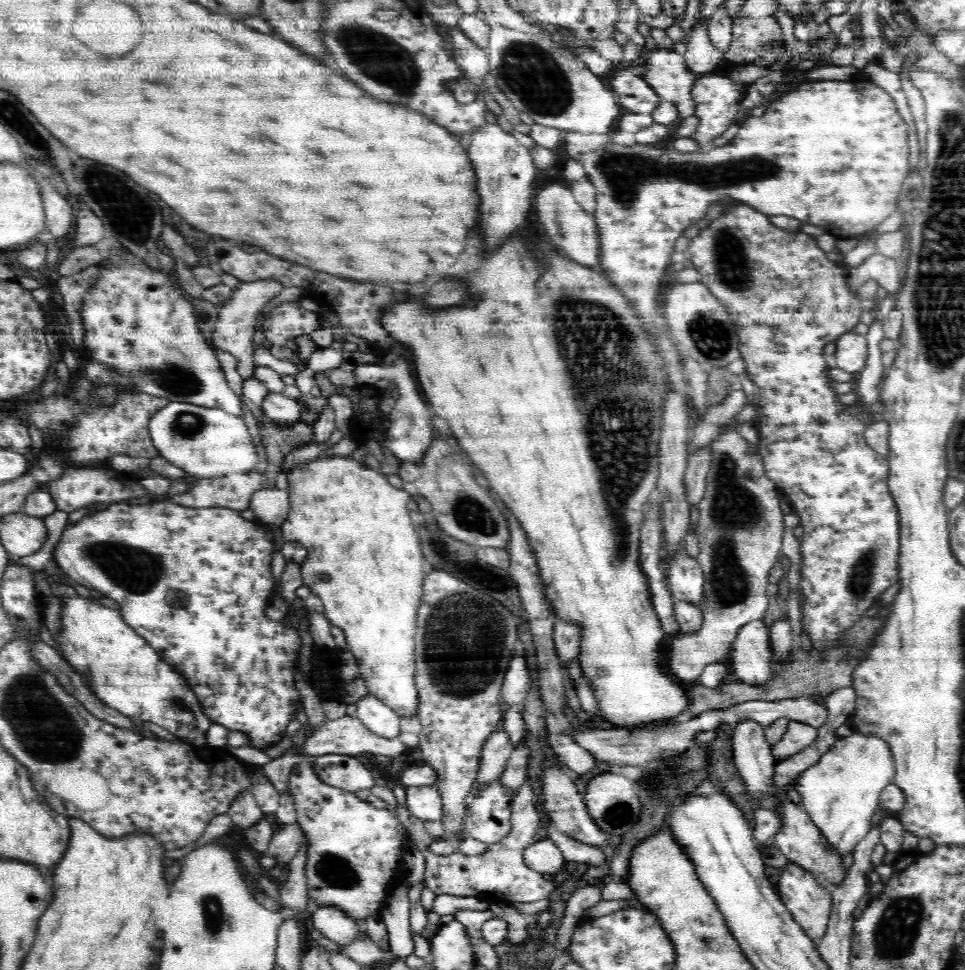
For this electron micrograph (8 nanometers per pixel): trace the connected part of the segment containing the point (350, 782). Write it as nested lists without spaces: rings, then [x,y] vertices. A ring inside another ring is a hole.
[[[326,754],[310,758],[311,767],[324,784],[355,793],[360,789],[371,789],[374,777],[359,757]]]

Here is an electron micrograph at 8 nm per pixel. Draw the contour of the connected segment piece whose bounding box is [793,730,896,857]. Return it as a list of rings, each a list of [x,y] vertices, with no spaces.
[[[854,730],[850,736],[838,740],[814,766],[804,770],[794,780],[793,788],[800,794],[799,804],[812,822],[843,857],[852,853],[872,829],[870,819],[880,808],[880,793],[885,786],[893,783],[895,772],[891,746],[876,734]]]

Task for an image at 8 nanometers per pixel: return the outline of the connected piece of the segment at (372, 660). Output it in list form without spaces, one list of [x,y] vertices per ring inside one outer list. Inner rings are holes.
[[[329,456],[317,457],[313,461],[300,463],[291,468],[287,475],[288,496],[290,503],[290,512],[288,518],[284,520],[284,524],[280,526],[282,531],[282,538],[275,543],[275,551],[281,552],[281,547],[285,542],[296,541],[304,548],[310,548],[301,564],[301,575],[303,576],[303,584],[310,588],[311,592],[319,596],[324,604],[324,617],[332,626],[336,626],[344,631],[346,636],[347,647],[357,659],[357,665],[360,669],[360,679],[364,681],[366,689],[368,689],[369,696],[374,696],[377,700],[382,701],[393,712],[408,718],[408,716],[416,716],[418,714],[418,690],[415,682],[416,667],[415,667],[415,637],[416,624],[419,616],[419,609],[421,606],[423,594],[423,582],[425,575],[429,571],[429,567],[425,562],[423,550],[420,544],[420,539],[415,529],[414,523],[410,519],[409,510],[406,507],[410,502],[411,494],[406,492],[403,488],[394,488],[390,485],[388,479],[380,472],[375,470],[368,470],[364,468],[362,463],[354,461],[351,456]]]

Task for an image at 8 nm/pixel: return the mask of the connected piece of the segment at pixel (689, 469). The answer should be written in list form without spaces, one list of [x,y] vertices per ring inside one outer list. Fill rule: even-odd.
[[[711,444],[704,448],[696,448],[689,453],[684,473],[685,500],[687,504],[698,505],[704,498],[705,478],[711,467]]]

